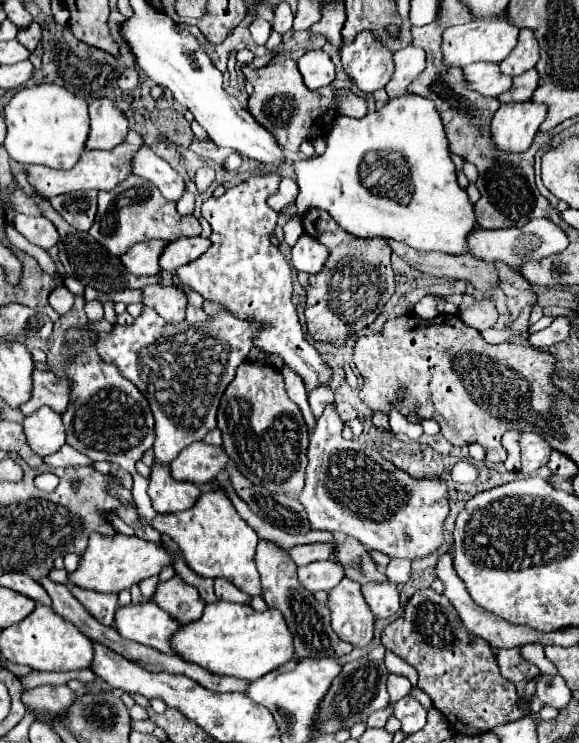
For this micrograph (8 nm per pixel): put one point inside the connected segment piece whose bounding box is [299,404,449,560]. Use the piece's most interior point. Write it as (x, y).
(349, 488)

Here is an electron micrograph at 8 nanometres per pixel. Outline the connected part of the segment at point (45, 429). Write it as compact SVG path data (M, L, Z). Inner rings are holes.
M49 408L37 410L37 414L31 414L23 422L25 436L29 446L39 456L55 454L65 444L65 426L61 420L61 414Z

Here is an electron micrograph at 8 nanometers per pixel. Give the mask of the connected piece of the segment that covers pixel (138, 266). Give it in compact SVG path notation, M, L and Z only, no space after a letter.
M149 240L149 242L139 242L121 258L121 262L127 266L131 274L137 276L153 276L161 272L159 258L169 242L167 240Z

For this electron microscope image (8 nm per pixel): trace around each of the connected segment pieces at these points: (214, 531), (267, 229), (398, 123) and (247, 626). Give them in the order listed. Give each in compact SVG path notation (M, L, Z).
M223 490L203 492L193 508L175 514L157 514L151 524L155 530L169 534L177 542L187 566L197 574L207 578L223 576L247 594L261 594L261 580L253 560L259 536L237 514Z
M279 170L261 172L261 174L249 176L241 184L229 188L223 196L205 200L203 206L201 206L201 214L213 228L213 232L209 236L211 248L201 258L181 266L177 270L177 276L189 290L201 294L207 302L221 304L225 310L233 312L241 320L251 320L251 322L261 324L259 334L253 338L255 348L265 352L265 354L279 356L285 366L289 366L295 374L301 376L307 392L313 392L319 386L329 386L331 384L333 370L323 360L323 356L307 342L307 338L303 334L303 328L301 328L301 322L299 322L299 316L297 316L297 310L291 302L291 292L293 292L293 288L291 288L291 266L283 258L279 248L269 242L269 234L273 232L273 228L277 224L277 212L267 206L267 198L277 192L279 182L281 182L281 172Z
M405 92L397 100L389 100L383 110L369 112L359 120L337 116L327 134L327 150L321 156L297 162L295 180L299 184L299 196L295 200L299 214L305 214L313 206L327 210L335 222L353 236L387 236L419 252L469 254L467 236L479 228L475 206L457 184L455 164L449 158L441 118L433 102L417 94Z
M223 600L207 604L199 622L181 626L181 630L173 636L173 648L183 660L199 664L213 674L235 676L243 680L257 680L295 658L293 634L289 632L279 610L267 608L257 612L251 606Z

